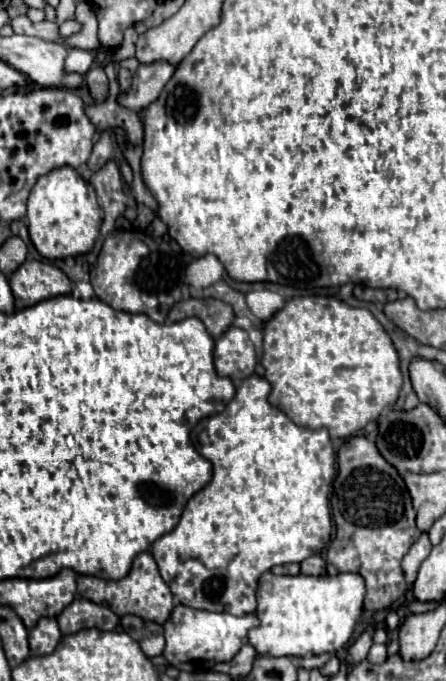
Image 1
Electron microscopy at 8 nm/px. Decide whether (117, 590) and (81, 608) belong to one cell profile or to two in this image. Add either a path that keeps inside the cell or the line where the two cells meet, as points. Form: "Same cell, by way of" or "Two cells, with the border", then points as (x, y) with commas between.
Two cells, with the border (77, 595), (94, 603), (107, 605), (116, 615), (119, 615), (119, 618)

